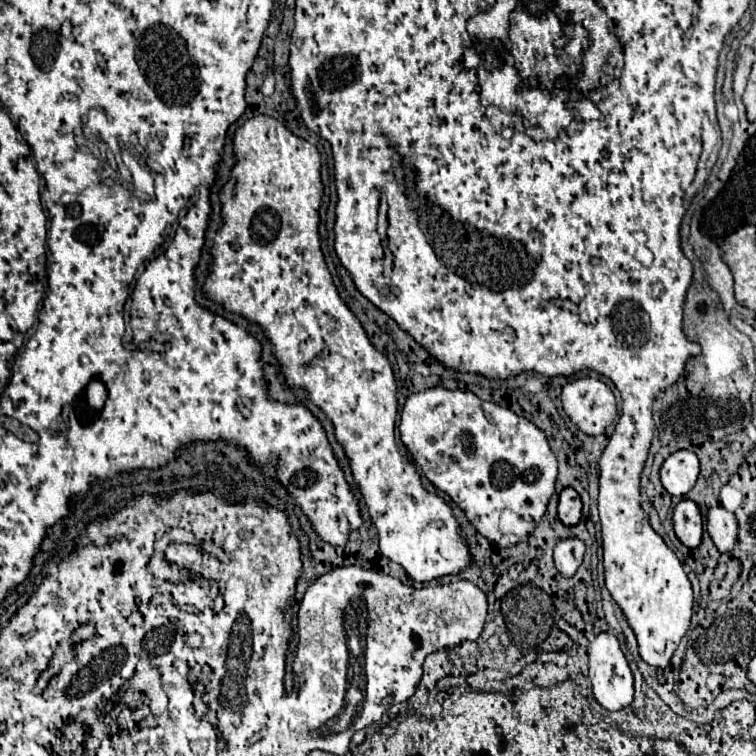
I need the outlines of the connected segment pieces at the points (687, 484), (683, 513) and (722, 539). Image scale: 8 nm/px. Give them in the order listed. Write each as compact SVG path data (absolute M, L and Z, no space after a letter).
M682 449L664 459L662 469L660 469L660 479L662 479L664 489L670 495L682 497L694 487L698 479L698 471L700 467L698 467L696 453Z
M682 499L672 515L676 537L690 549L698 547L702 541L702 515L694 501Z
M716 505L708 509L708 533L718 547L720 553L732 551L736 545L736 535L738 535L738 523L734 513L726 511L724 507Z

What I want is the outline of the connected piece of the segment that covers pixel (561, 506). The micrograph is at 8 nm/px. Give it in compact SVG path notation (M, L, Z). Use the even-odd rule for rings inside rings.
M566 487L560 493L560 501L558 501L558 519L564 525L576 525L580 521L580 511L582 511L582 503L580 503L580 495L572 489Z

